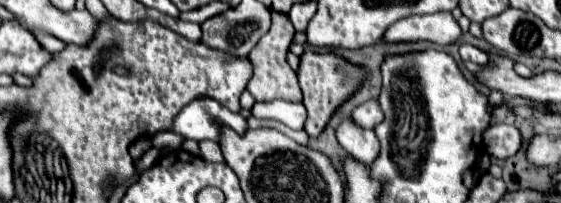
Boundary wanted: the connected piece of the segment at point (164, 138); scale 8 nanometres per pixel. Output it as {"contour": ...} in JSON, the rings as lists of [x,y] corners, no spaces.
{"contour":[[[160,131],[158,135],[152,137],[152,147],[158,147],[158,149],[162,149],[162,147],[178,147],[182,141],[184,139],[180,135],[176,135],[176,133]]]}

